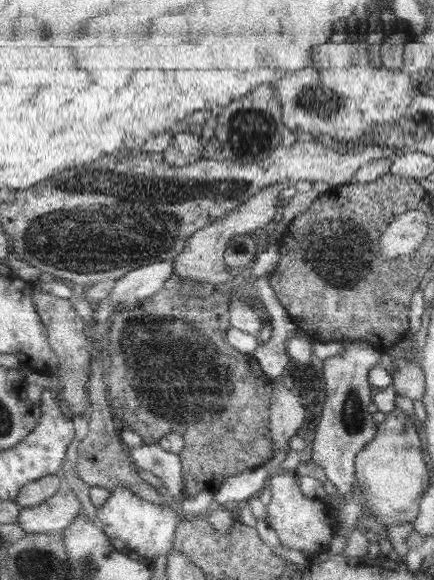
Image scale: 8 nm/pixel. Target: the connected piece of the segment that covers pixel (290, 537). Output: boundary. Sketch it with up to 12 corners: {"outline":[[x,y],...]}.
{"outline":[[271,477],[265,521],[283,547],[325,552],[337,510]]}

